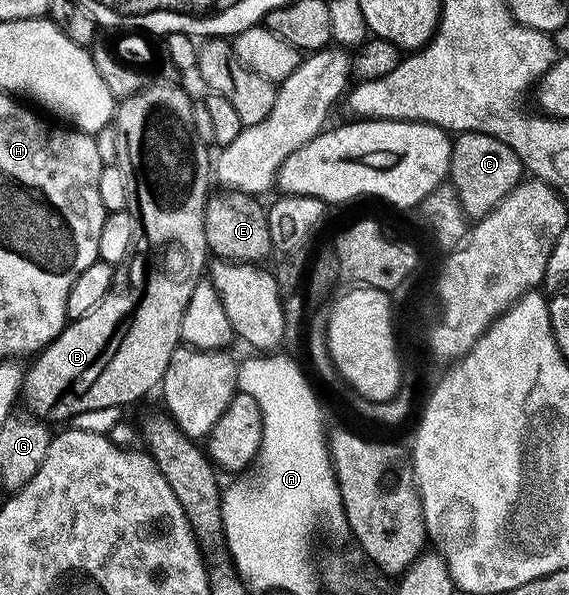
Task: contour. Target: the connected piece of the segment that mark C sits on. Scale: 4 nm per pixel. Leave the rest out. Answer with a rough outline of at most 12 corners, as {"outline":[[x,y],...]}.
{"outline":[[461,132],[450,184],[465,217],[490,214],[521,183],[506,142]]}

